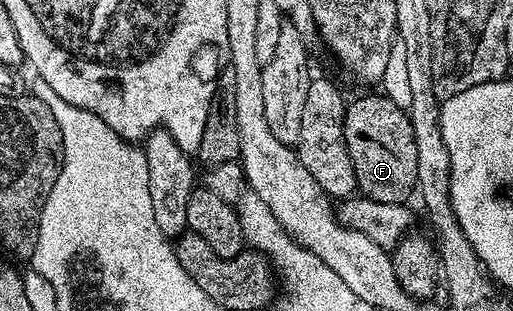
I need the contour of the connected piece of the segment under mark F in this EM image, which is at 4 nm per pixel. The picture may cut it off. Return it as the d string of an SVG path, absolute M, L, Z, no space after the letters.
M383 94L362 96L345 105L342 113L342 136L352 158L352 166L358 183L357 191L367 200L385 204L406 204L409 196L415 195L418 186L416 170L416 134L412 130L410 113Z

